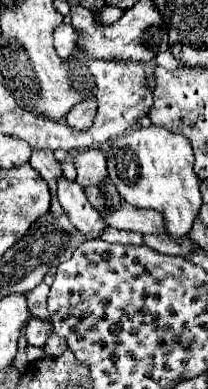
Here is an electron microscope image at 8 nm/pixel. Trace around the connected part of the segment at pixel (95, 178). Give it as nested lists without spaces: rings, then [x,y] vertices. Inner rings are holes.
[[[87,149],[79,155],[75,155],[73,159],[75,169],[77,169],[77,183],[81,187],[87,185],[101,185],[105,175],[107,175],[107,167],[105,167],[105,155],[101,153],[101,149]]]

